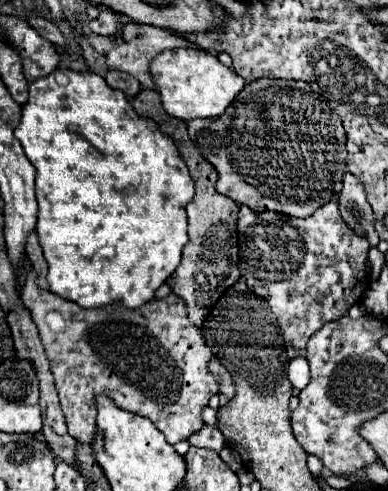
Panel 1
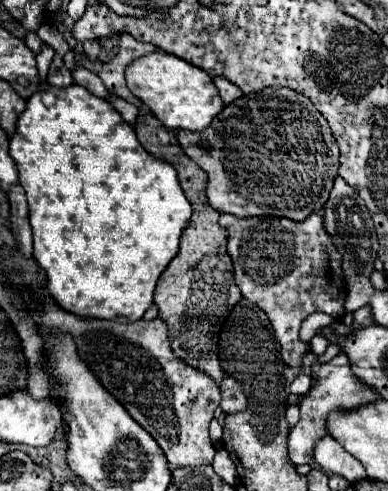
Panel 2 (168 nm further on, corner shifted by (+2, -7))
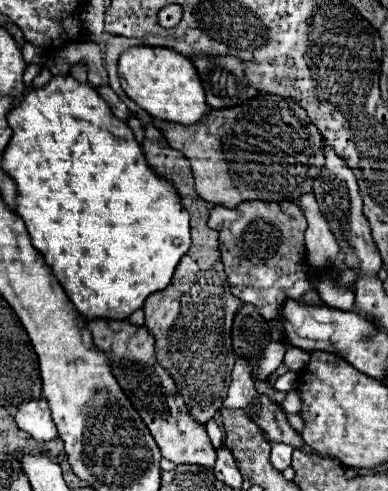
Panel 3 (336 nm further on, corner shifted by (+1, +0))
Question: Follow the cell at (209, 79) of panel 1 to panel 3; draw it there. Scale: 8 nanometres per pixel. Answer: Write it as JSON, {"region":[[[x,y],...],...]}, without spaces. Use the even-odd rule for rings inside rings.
{"region":[[[152,46],[128,48],[128,52],[122,52],[118,60],[118,74],[122,78],[122,90],[128,94],[128,98],[132,98],[156,120],[194,124],[208,112],[198,72],[192,62],[178,52]]]}

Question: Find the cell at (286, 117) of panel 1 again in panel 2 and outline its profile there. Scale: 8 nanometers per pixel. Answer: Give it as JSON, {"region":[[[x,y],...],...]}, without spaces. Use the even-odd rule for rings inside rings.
{"region":[[[265,87],[263,91],[243,95],[223,107],[207,129],[179,131],[177,141],[191,161],[207,173],[207,197],[211,207],[219,213],[233,213],[237,217],[275,215],[303,221],[311,213],[323,209],[339,167],[339,147],[327,119],[307,101],[307,95],[289,87]]]}

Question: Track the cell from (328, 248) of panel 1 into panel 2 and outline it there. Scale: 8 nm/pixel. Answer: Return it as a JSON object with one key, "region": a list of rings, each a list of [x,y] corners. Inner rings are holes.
{"region":[[[223,213],[219,221],[227,229],[227,251],[233,259],[235,267],[235,283],[241,289],[243,297],[247,301],[253,301],[259,305],[275,331],[277,341],[281,343],[281,357],[289,367],[301,367],[303,357],[311,351],[311,345],[301,341],[299,329],[307,315],[323,311],[331,315],[333,319],[341,319],[345,315],[345,299],[347,299],[347,281],[343,275],[343,259],[339,259],[339,251],[335,251],[335,245],[331,243],[331,237],[327,237],[327,229],[323,227],[323,215],[313,213],[305,221],[297,223],[283,217],[237,217]]]}

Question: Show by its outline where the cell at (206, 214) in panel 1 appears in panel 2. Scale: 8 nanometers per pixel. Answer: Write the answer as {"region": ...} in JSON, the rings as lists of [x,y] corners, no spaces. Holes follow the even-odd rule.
{"region":[[[153,113],[139,115],[133,127],[139,143],[147,147],[151,155],[157,155],[159,159],[175,167],[175,171],[179,173],[183,193],[193,205],[193,215],[181,237],[181,249],[177,257],[169,263],[169,267],[163,271],[155,289],[159,317],[169,325],[175,355],[187,361],[189,365],[205,371],[217,383],[221,383],[225,373],[221,371],[217,361],[217,339],[225,317],[241,299],[241,291],[233,279],[233,263],[227,253],[227,233],[219,225],[219,211],[215,211],[209,205],[205,195],[207,173],[199,169],[191,159],[187,159],[187,155],[179,147],[177,133],[159,123],[159,119]]]}

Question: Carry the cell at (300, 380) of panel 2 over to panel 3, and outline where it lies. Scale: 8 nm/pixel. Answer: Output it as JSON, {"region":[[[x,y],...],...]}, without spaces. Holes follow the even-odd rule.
{"region":[[[286,372],[284,376],[280,376],[274,382],[274,388],[280,390],[280,392],[290,392],[290,390],[294,390],[294,384],[296,384],[296,374],[294,372]]]}

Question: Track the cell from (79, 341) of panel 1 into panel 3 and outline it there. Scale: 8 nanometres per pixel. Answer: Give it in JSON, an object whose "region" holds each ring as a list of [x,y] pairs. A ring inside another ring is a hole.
{"region":[[[92,320],[88,322],[88,328],[94,336],[96,348],[110,358],[118,384],[128,394],[150,434],[154,436],[162,458],[174,464],[198,464],[214,470],[216,450],[210,444],[206,428],[186,412],[174,380],[164,368],[156,364],[152,334],[144,326],[132,326],[128,320]]]}

